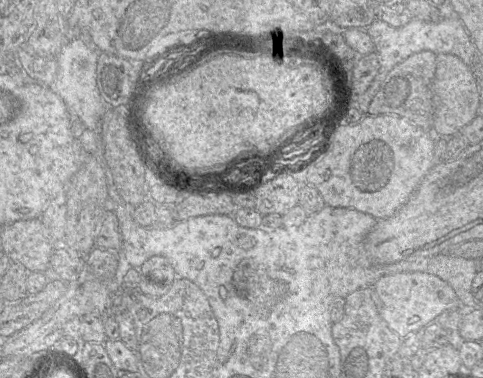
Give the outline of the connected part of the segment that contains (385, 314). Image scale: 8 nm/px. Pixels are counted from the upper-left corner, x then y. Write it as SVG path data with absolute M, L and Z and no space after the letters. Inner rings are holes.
M426 272L386 275L378 279L372 287L381 317L402 339L434 322L443 311L461 308L461 302L454 289L438 276Z

